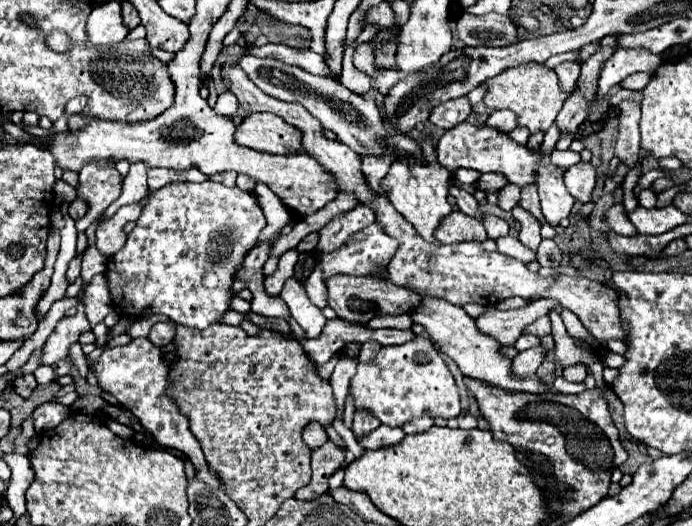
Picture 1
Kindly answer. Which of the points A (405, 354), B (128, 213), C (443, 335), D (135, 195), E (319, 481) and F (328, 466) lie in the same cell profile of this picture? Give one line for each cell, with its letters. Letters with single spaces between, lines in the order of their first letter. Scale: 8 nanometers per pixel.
A
B
C
D
E F

